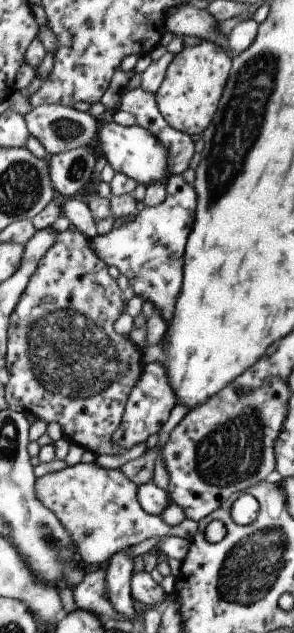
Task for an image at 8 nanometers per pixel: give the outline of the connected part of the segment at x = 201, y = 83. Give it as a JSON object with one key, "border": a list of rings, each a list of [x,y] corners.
{"border":[[[209,41],[184,48],[169,63],[159,90],[155,93],[163,118],[178,131],[197,136],[211,124],[232,69],[232,58]]]}

